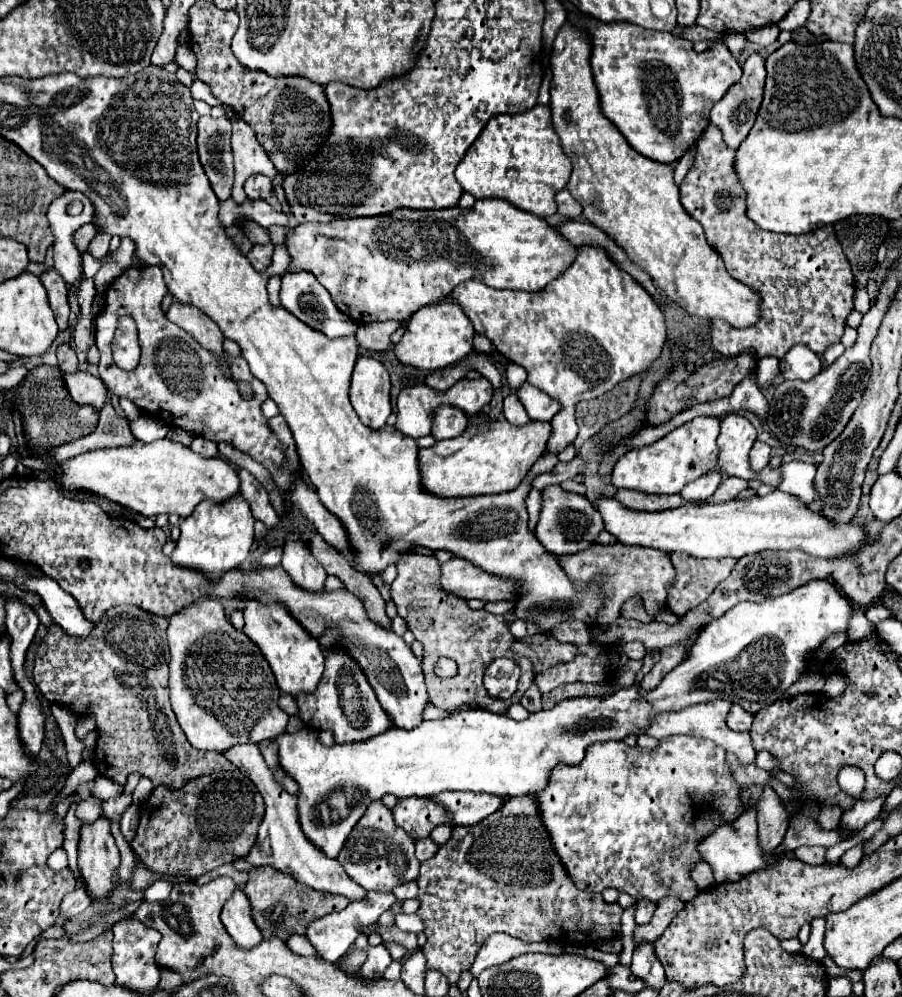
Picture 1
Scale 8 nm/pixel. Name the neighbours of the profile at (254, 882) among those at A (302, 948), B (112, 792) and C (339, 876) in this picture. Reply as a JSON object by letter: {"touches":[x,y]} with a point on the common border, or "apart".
{"A":{"touches":[294,935]},"B":"apart","C":{"touches":[302,882]}}

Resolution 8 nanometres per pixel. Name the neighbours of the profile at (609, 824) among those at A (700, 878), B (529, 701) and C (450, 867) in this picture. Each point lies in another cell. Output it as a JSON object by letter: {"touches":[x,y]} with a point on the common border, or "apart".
{"A":{"touches":[693,879]},"B":"apart","C":{"touches":[558,853]}}

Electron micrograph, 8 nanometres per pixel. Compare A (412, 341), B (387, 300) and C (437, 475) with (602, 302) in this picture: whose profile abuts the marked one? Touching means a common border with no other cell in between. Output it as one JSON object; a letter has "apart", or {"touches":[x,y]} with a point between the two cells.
{"A":{"touches":[464,312]},"B":{"touches":[516,289]},"C":{"touches":[550,436]}}

